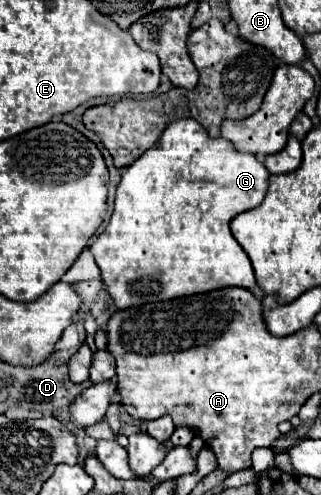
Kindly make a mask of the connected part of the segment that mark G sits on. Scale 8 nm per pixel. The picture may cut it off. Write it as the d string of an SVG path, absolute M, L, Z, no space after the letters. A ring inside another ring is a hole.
M195 119L173 121L163 131L161 139L125 169L117 187L111 221L89 247L115 305L125 309L223 287L255 289L251 261L231 235L229 223L245 209L257 207L267 193L267 185L269 171L253 153L237 151L225 137L209 137Z

